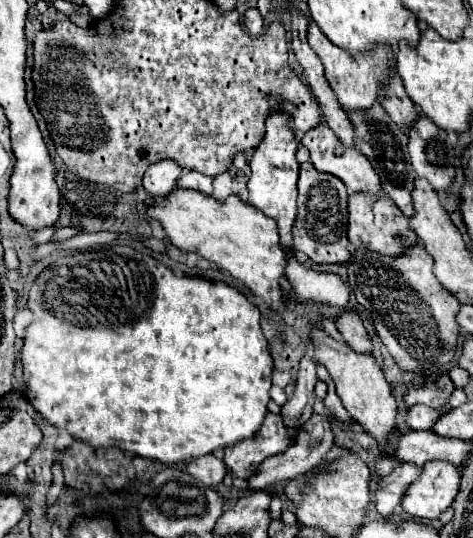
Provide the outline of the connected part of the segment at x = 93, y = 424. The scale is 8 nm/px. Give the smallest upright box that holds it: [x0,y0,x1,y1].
[22,245,274,463]

